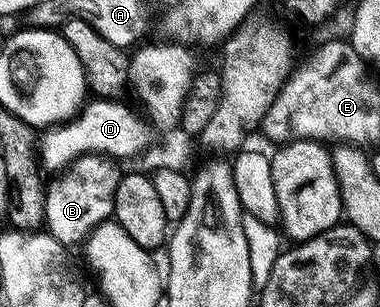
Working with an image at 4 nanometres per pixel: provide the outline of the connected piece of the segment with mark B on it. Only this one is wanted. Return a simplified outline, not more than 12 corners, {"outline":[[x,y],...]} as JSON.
{"outline":[[84,154],[46,190],[45,229],[73,247],[114,213],[119,163]]}

